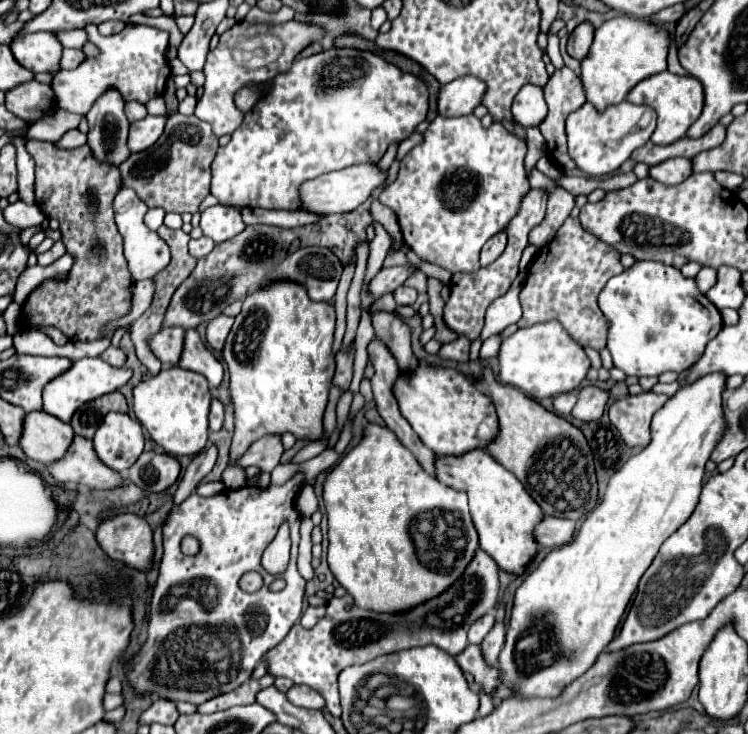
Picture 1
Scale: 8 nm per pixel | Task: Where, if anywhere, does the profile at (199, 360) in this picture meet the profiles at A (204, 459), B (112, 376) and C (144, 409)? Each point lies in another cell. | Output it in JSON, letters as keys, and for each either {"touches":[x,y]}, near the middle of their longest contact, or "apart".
{"A":"apart","B":"apart","C":{"touches":[199,373]}}

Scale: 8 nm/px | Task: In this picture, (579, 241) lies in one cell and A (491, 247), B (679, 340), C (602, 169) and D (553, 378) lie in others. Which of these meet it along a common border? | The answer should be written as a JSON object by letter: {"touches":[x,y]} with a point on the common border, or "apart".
{"A":"apart","B":{"touches":[599,306]},"C":"apart","D":{"touches":[560,324]}}

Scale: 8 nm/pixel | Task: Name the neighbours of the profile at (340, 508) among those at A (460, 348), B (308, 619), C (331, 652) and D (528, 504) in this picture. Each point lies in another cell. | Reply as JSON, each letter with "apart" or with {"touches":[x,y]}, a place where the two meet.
{"A":"apart","B":"apart","C":{"touches":[418,603]},"D":{"touches":[468,506]}}

